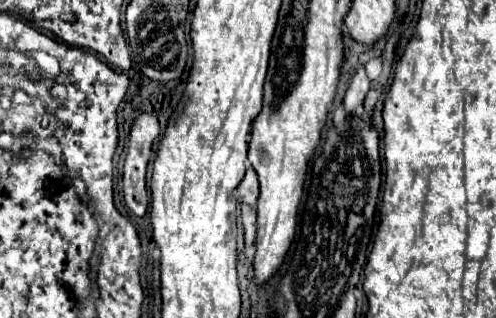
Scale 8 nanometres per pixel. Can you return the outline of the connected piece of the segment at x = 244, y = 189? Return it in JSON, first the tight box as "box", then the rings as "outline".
{"box":[237,167,259,207],"outline":[[[247,167],[247,173],[245,173],[243,181],[239,183],[237,193],[239,193],[239,201],[241,203],[247,203],[251,207],[257,205],[257,199],[259,199],[259,181],[257,181],[257,173],[255,173],[253,167]]]}

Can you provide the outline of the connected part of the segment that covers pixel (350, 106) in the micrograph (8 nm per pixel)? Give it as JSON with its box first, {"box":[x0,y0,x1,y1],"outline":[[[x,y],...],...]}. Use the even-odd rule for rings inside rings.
{"box":[343,67,369,115],"outline":[[[359,67],[359,69],[355,71],[355,75],[351,77],[349,89],[347,89],[347,93],[345,93],[343,105],[345,105],[347,115],[351,115],[351,113],[357,109],[357,105],[363,103],[367,91],[369,91],[369,77],[367,77],[367,73],[365,73],[365,67]]]}

